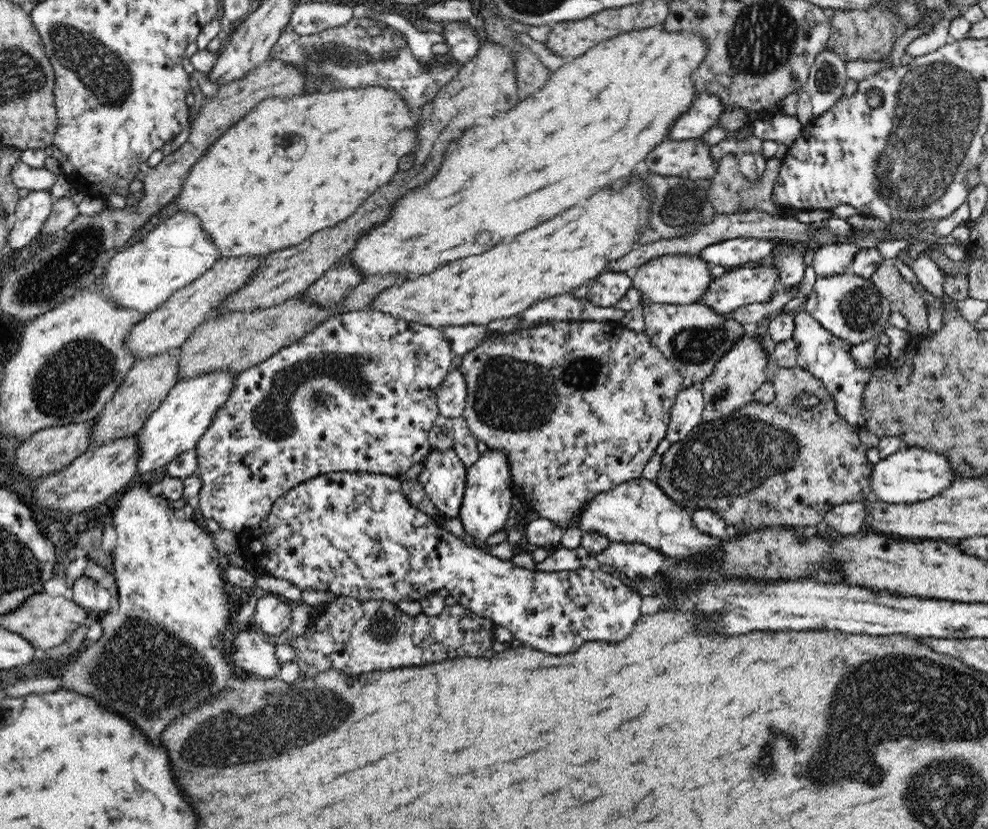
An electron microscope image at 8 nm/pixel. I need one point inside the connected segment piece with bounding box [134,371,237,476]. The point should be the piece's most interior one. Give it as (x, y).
(175, 427)

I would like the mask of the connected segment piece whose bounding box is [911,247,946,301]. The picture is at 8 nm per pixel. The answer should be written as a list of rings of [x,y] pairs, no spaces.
[[[927,247],[921,251],[917,258],[913,260],[911,270],[915,273],[919,284],[929,293],[935,296],[937,300],[943,301],[944,296],[944,272],[934,259],[930,257],[930,248]]]

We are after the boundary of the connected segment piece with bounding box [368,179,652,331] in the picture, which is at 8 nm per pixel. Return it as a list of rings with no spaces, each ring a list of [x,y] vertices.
[[[627,179],[621,181],[618,186],[610,185],[610,188],[596,192],[583,204],[573,206],[570,210],[548,219],[548,222],[526,230],[514,240],[497,244],[470,258],[444,262],[444,265],[437,267],[430,274],[406,279],[400,285],[383,290],[369,305],[368,311],[390,314],[394,318],[433,326],[441,331],[446,326],[486,327],[492,321],[526,312],[538,302],[570,293],[579,286],[587,286],[610,265],[610,262],[636,248],[634,236],[642,226],[648,226],[648,210],[652,204],[650,195],[644,193],[642,183],[626,183]]]

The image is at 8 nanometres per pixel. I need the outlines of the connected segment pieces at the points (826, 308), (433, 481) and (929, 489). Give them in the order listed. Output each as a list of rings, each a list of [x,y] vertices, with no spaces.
[[[853,274],[818,277],[810,298],[805,300],[805,312],[814,317],[825,330],[850,345],[877,338],[888,326],[891,303],[878,291],[869,278]]]
[[[448,449],[443,453],[431,450],[430,454],[422,461],[423,471],[417,476],[417,479],[424,487],[425,493],[442,516],[458,517],[467,480],[467,468],[464,467],[464,463],[456,456],[453,449]]]
[[[908,447],[874,463],[868,479],[873,499],[890,504],[912,504],[940,494],[946,486],[952,484],[954,471],[944,455],[922,448]]]

